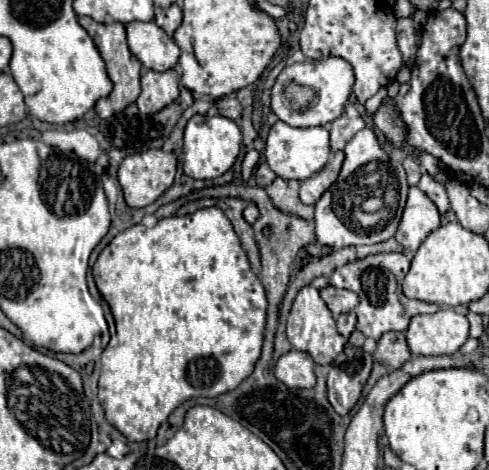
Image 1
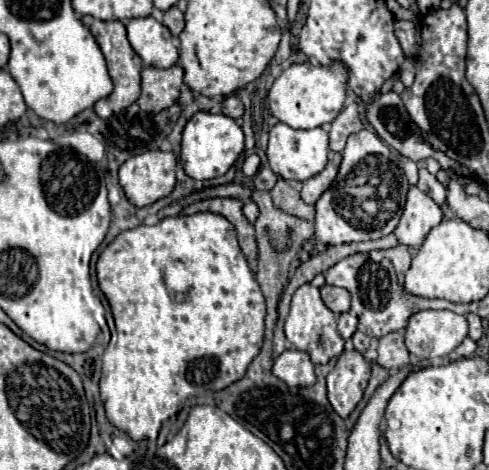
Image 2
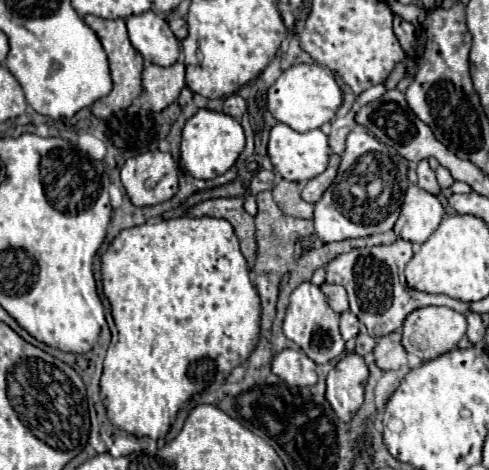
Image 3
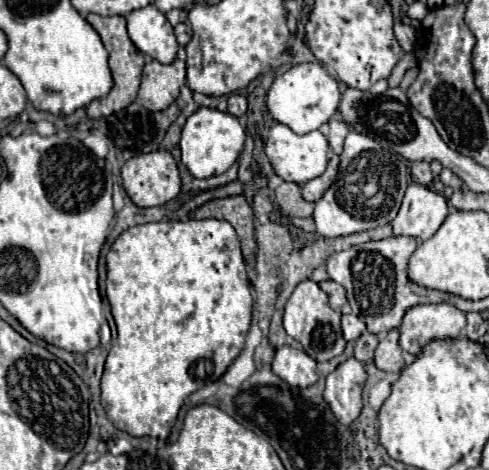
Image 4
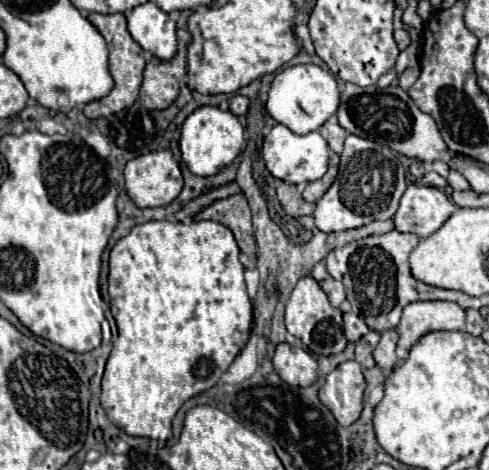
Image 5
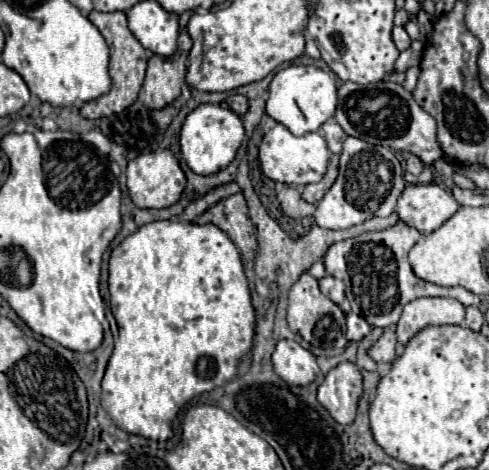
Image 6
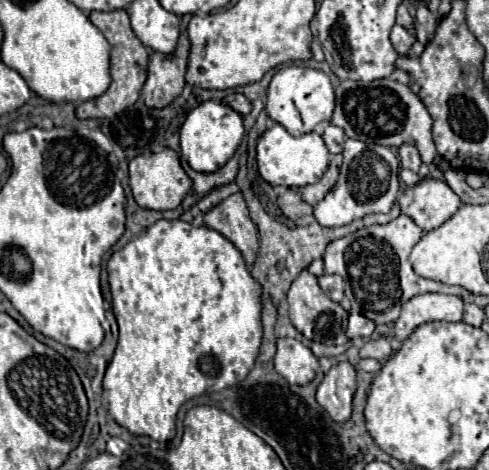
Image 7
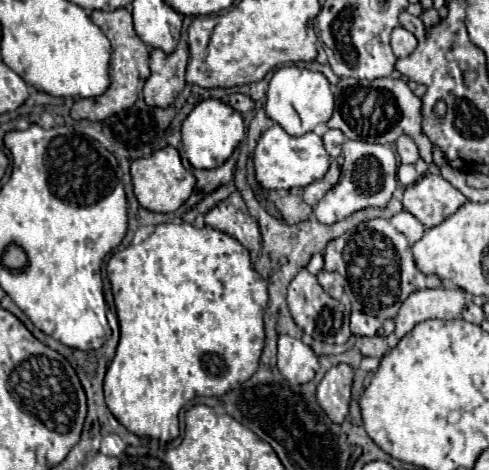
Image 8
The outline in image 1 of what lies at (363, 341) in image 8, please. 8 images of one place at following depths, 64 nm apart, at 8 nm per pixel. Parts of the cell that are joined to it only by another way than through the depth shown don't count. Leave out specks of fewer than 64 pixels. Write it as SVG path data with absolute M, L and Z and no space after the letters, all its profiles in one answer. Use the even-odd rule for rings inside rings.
M388 332L378 340L378 348L374 352L374 358L388 366L390 370L400 368L404 362L410 360L410 348L406 342L406 334L404 332Z

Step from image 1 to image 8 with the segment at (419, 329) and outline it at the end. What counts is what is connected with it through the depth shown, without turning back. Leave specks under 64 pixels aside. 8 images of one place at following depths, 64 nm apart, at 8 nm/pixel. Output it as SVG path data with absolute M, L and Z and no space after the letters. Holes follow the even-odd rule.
M434 288L418 290L404 300L398 316L394 318L396 336L406 336L416 324L430 318L454 320L464 310L464 290L458 288Z

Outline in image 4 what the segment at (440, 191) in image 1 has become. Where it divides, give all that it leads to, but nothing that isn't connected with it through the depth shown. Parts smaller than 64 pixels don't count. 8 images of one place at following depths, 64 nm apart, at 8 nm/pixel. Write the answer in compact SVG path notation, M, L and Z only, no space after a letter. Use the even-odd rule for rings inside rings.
M416 162L416 164L412 166L412 174L416 176L416 182L422 184L422 186L428 186L428 188L430 188L432 182L434 182L434 174L432 174L428 162Z

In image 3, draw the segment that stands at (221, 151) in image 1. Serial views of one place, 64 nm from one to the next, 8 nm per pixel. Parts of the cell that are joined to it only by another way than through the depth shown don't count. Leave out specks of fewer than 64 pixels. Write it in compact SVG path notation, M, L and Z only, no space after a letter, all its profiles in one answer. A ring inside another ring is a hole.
M198 110L184 124L180 144L182 144L180 146L182 168L194 178L210 180L210 178L224 174L238 160L240 152L244 150L244 130L242 130L240 122L228 114L212 112L212 110Z

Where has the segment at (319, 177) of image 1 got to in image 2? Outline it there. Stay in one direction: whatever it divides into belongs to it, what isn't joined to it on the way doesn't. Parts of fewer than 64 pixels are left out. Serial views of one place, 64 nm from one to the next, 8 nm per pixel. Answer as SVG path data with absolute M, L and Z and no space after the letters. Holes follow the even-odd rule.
M332 152L332 154L330 154L330 162L326 164L326 168L324 168L320 174L316 174L316 176L312 176L312 178L308 178L308 180L304 182L304 186L302 186L302 200L304 200L306 204L316 204L316 200L322 196L322 192L324 192L324 190L332 184L332 180L336 178L338 168L340 168L340 162L342 162L342 154Z

